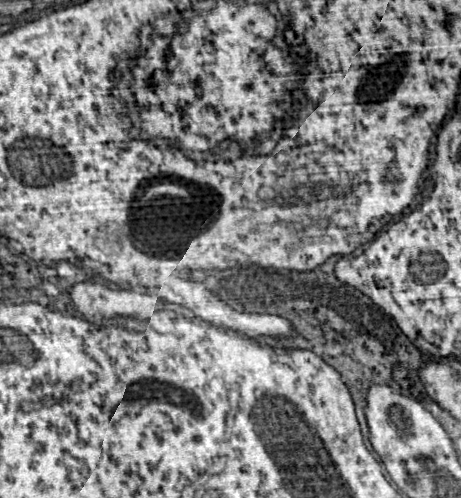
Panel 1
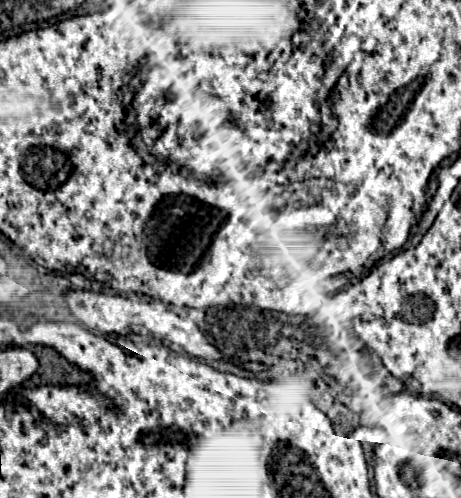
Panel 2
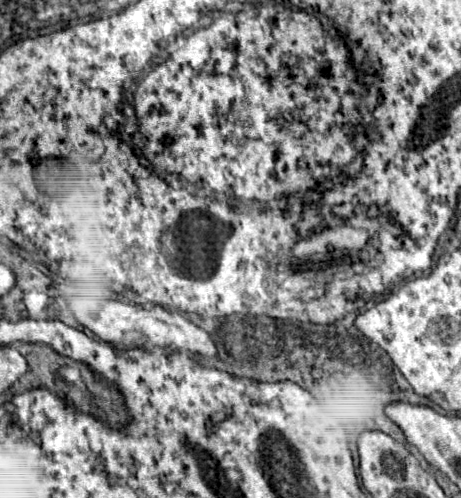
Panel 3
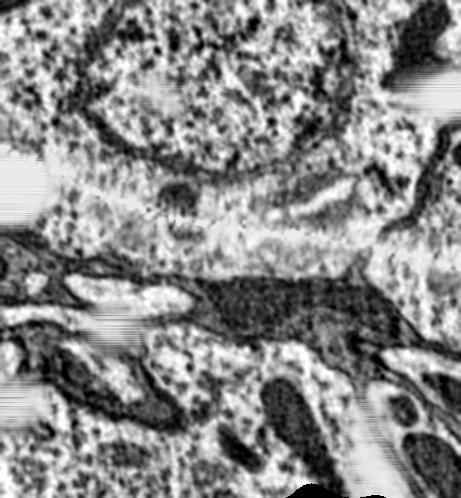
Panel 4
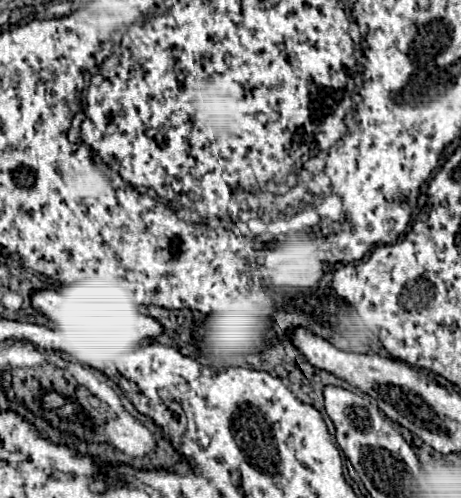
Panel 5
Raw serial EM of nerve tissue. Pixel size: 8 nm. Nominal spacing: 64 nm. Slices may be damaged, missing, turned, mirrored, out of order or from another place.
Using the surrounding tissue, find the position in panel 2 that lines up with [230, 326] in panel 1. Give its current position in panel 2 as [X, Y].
[222, 365]

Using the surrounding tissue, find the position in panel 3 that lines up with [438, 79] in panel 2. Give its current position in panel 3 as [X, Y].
[460, 99]

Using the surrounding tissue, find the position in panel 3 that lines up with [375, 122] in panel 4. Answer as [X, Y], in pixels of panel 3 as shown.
[402, 175]

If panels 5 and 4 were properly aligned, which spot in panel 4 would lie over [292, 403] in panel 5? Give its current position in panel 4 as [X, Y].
[318, 367]

